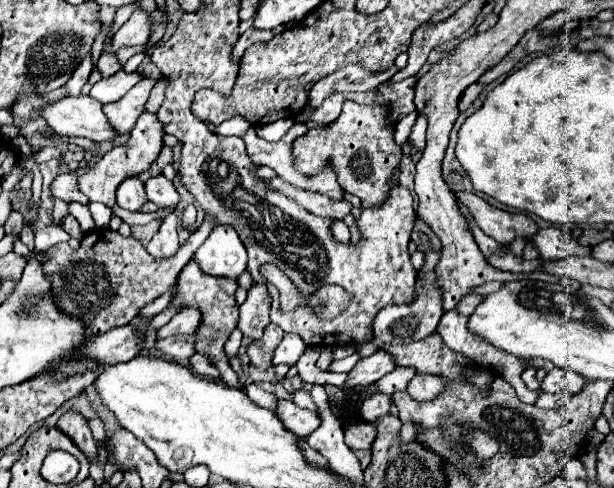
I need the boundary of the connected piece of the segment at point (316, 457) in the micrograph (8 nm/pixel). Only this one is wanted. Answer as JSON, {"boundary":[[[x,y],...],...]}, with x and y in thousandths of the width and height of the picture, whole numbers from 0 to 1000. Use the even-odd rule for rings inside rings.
{"boundary":[[[489,902],[489,918],[495,922],[495,934],[498,934],[498,943],[502,943],[505,951],[515,951],[515,955],[521,955],[521,959],[534,959],[534,955],[537,955],[534,943],[531,943],[524,930],[518,930],[515,922],[508,922],[508,918],[498,910],[498,902]]]}

